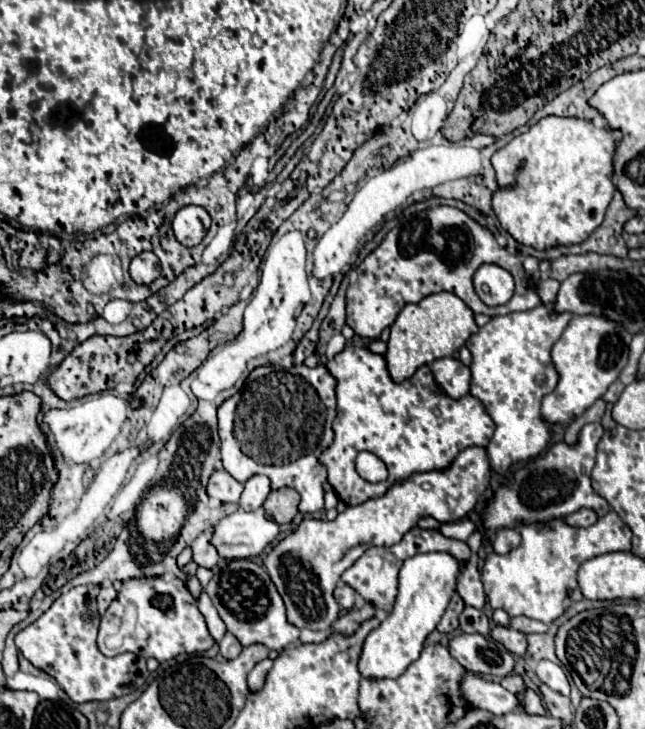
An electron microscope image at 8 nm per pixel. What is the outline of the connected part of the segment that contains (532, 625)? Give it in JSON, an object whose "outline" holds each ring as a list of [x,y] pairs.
{"outline":[[[512,617],[510,619],[510,627],[516,629],[516,631],[522,631],[522,633],[544,633],[548,631],[548,627],[536,619],[530,619],[530,617]]]}

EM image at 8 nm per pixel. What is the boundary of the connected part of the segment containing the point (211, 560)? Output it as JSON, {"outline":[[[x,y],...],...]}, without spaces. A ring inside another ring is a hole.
{"outline":[[[210,533],[198,535],[190,547],[192,547],[192,561],[196,565],[206,567],[206,569],[212,569],[218,565],[220,557],[218,557],[216,549],[210,545]]]}

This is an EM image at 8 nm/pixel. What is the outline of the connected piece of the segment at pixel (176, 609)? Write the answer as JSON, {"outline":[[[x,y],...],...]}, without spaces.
{"outline":[[[152,577],[122,583],[118,597],[102,617],[98,633],[98,649],[106,657],[136,653],[144,659],[154,657],[160,663],[182,653],[190,655],[208,651],[212,645],[214,639],[206,629],[206,621],[198,611],[198,603],[190,595],[186,585],[182,585],[182,579],[162,581],[160,577]]]}

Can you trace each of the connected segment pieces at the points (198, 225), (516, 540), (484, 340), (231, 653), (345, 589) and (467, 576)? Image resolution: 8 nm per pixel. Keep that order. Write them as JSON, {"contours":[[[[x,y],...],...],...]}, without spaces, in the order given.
{"contours":[[[[188,205],[176,213],[172,227],[174,227],[176,239],[182,245],[194,247],[204,239],[206,231],[210,229],[210,215],[206,209],[198,205]]],[[[504,527],[504,529],[498,529],[496,535],[494,535],[494,551],[504,555],[508,553],[510,549],[518,547],[520,545],[520,533],[516,529],[510,529],[510,527]]],[[[552,303],[532,311],[492,317],[476,335],[466,341],[472,353],[470,395],[480,399],[492,417],[496,431],[486,451],[490,469],[506,473],[514,463],[524,463],[546,451],[554,437],[550,423],[540,415],[544,395],[552,393],[558,383],[558,371],[552,363],[550,349],[560,339],[572,313],[556,313]]],[[[226,633],[224,639],[218,643],[218,647],[220,647],[220,655],[222,655],[224,659],[234,659],[234,657],[238,657],[240,651],[242,651],[242,645],[236,641],[236,637],[234,637],[232,633]]],[[[338,583],[338,587],[336,587],[336,591],[334,591],[334,599],[338,601],[338,605],[342,607],[342,609],[346,609],[346,611],[350,611],[352,607],[354,607],[354,603],[356,603],[356,591],[352,589],[352,587],[348,587],[346,583]]],[[[474,553],[466,565],[466,569],[462,571],[460,579],[458,579],[458,593],[464,599],[466,605],[482,609],[486,603],[486,593],[484,593],[484,585],[480,581],[480,571],[478,571],[478,555]]]]}

